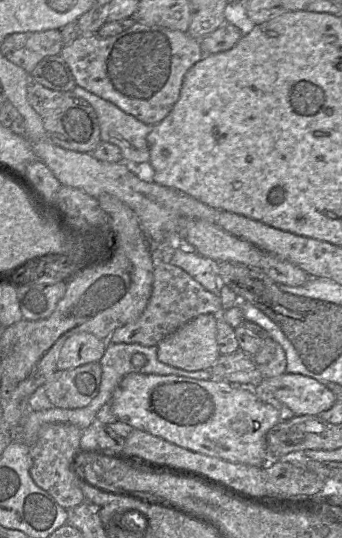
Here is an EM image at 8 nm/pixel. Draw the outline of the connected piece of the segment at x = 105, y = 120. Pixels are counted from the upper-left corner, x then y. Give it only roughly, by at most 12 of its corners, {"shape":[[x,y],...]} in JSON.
{"shape":[[78,85],[93,107],[101,141],[122,162],[149,161],[150,125]]}

